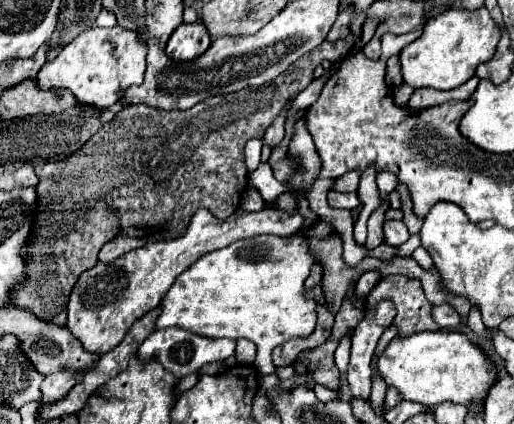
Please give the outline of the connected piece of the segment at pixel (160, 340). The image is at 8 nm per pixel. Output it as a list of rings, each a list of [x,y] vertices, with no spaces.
[[[181,327],[157,329],[139,347],[139,359],[143,359],[143,361],[157,359],[167,371],[171,371],[177,377],[185,377],[189,373],[195,373],[205,363],[225,361],[231,355],[235,355],[235,341],[231,341],[231,339],[209,339],[209,337],[201,337],[201,335],[195,335],[195,333],[191,333],[187,329],[181,329]]]

